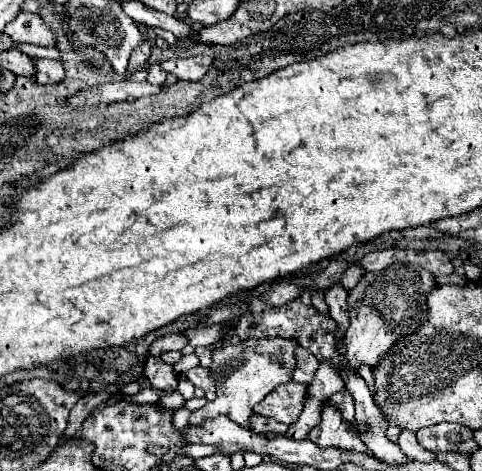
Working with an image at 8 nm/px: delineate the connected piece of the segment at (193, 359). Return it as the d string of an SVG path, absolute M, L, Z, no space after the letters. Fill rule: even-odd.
M184 355L176 365L174 365L174 369L176 369L176 373L180 375L180 377L184 377L186 375L186 371L190 371L190 369L194 369L198 365L198 357L196 355Z

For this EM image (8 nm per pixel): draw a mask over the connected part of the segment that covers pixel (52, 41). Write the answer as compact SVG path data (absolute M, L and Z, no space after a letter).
M22 11L12 23L6 25L4 29L16 43L34 43L42 47L54 47L56 45L56 35L52 27L34 13Z

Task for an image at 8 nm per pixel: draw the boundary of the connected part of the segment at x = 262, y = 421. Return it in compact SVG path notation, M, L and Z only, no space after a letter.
M252 415L250 417L250 429L254 433L278 433L278 435L286 435L288 427L274 421L274 419L266 419L266 417L260 417L260 415Z

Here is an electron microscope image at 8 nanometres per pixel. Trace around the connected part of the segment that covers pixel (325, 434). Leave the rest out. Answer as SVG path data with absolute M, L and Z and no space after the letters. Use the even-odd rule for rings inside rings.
M322 405L322 421L308 433L308 439L314 441L318 447L338 447L362 453L368 451L360 437L348 429L348 423L342 419L340 411L330 405Z

